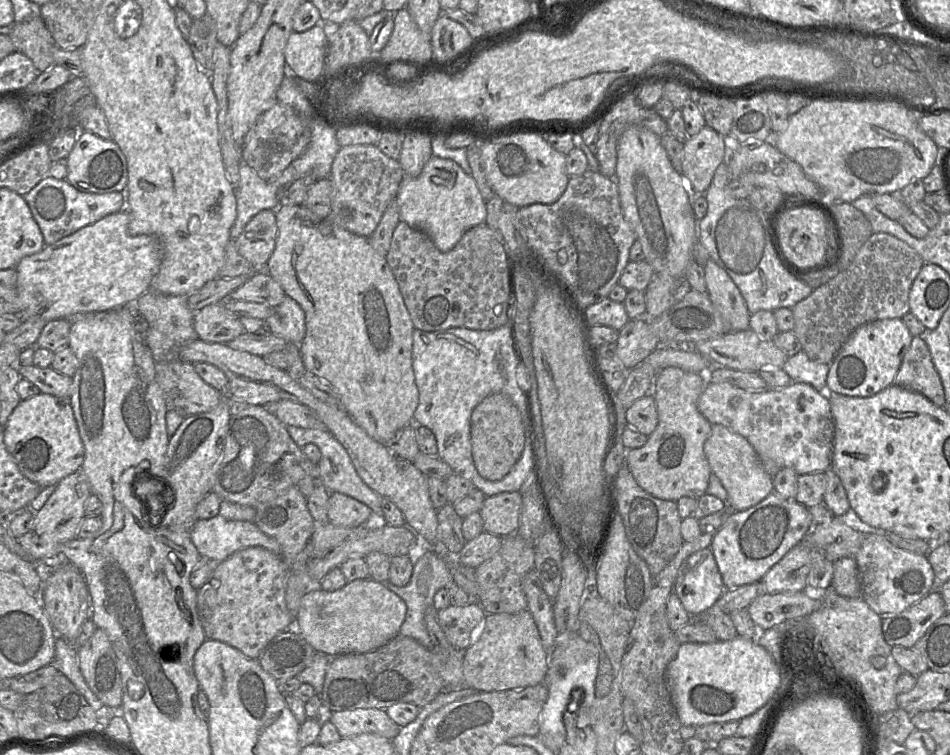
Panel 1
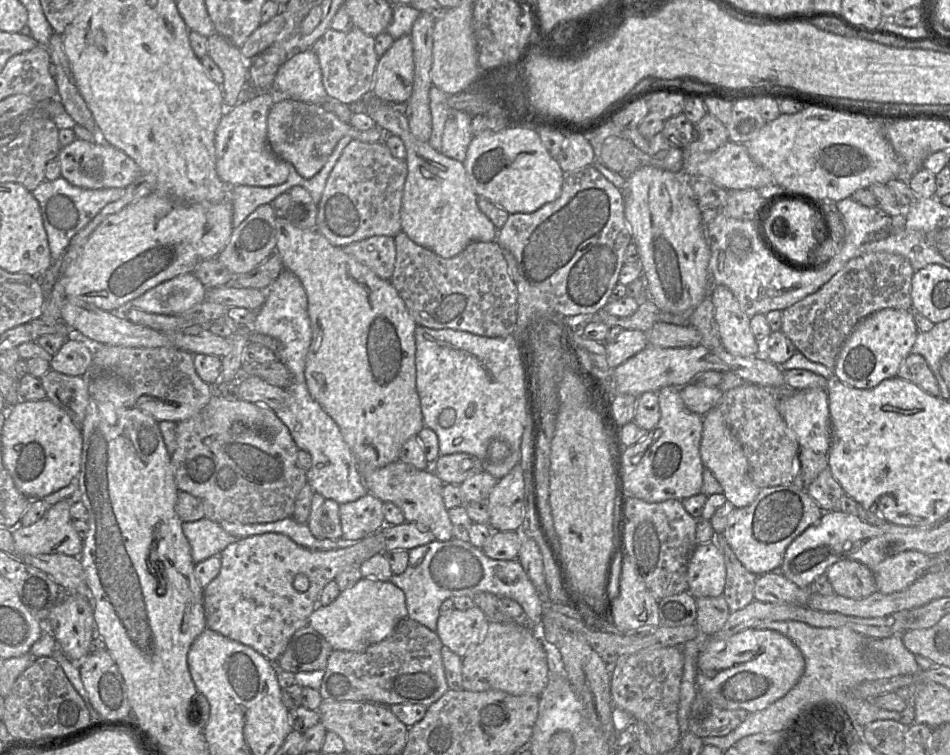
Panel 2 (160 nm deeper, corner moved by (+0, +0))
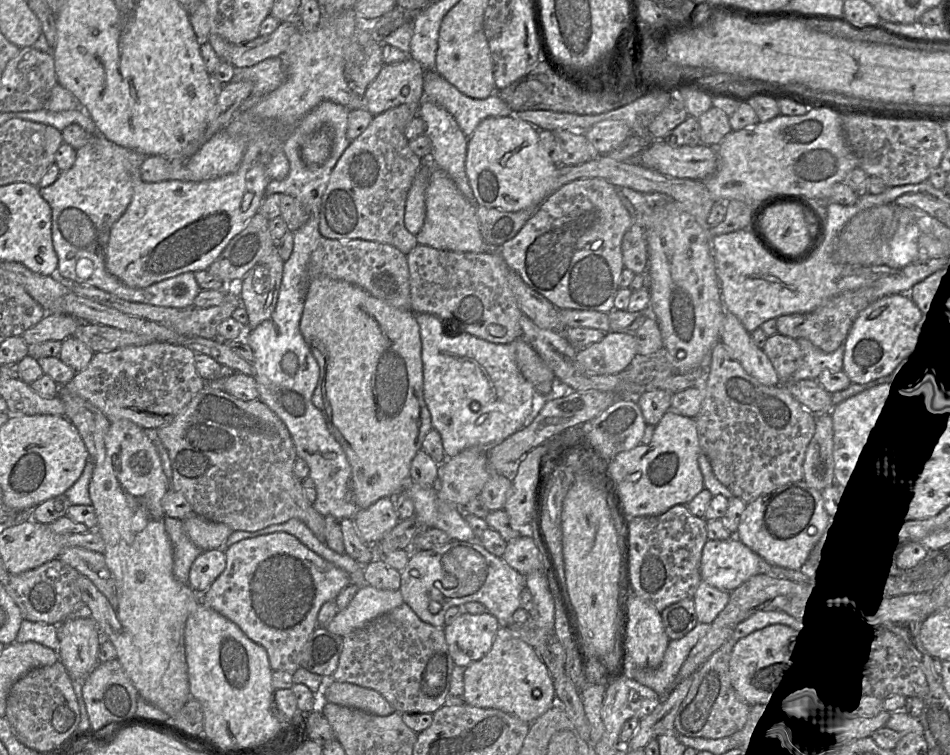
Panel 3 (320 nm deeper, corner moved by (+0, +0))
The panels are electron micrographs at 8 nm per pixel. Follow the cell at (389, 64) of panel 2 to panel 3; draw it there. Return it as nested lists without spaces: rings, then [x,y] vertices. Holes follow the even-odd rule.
[[[410,56],[399,63],[383,65],[365,91],[365,106],[373,116],[406,103],[420,103],[423,67]]]

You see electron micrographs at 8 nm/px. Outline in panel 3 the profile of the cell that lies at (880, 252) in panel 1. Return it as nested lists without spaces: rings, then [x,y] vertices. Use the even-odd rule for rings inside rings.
[[[873,287],[842,291],[810,312],[777,317],[778,333],[795,339],[805,338],[826,353],[834,352],[845,341],[859,313],[879,298],[878,289]]]

